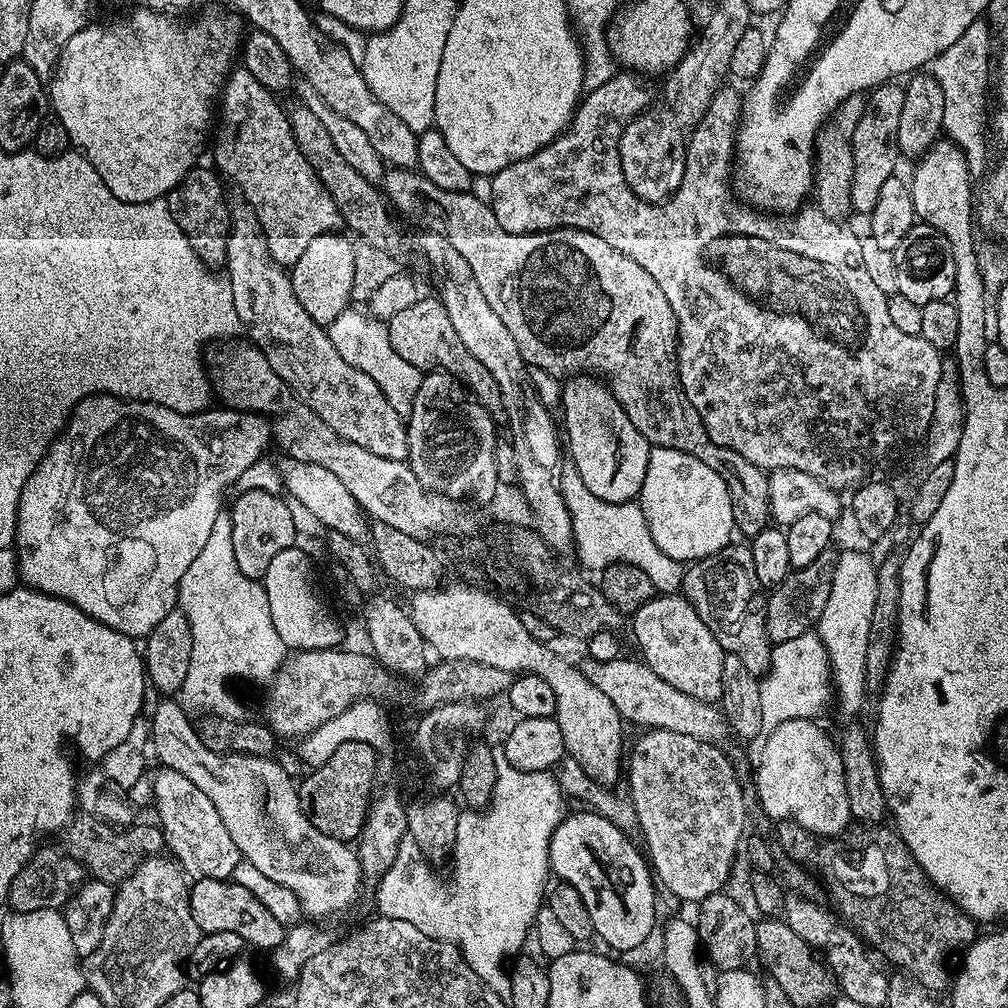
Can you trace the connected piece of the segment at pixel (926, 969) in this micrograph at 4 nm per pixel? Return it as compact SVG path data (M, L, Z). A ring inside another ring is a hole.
M860 826L857 827L857 832L849 831L843 838L828 838L823 843L811 832L791 830L792 832L781 834L780 844L792 855L793 861L805 862L804 860L816 859L817 866L829 876L829 886L840 895L839 915L841 917L844 915L843 919L871 947L873 944L890 963L912 972L911 979L926 991L933 994L947 993L950 988L948 959L955 952L963 953L968 945L977 939L977 921L966 915L953 900L949 900L939 888L935 888L928 881L922 866L918 866L906 842L902 842L899 831L889 828L888 826Z

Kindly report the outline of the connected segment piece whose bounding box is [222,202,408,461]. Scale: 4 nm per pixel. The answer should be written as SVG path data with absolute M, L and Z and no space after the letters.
M243 202L233 203L228 214L228 235L224 241L222 255L228 259L226 279L234 294L234 310L238 310L241 325L249 332L251 343L260 349L260 353L270 362L274 374L282 378L292 390L292 395L301 404L310 406L334 434L346 438L350 442L371 450L382 458L394 458L407 461L408 459L408 429L405 417L400 416L386 402L386 394L382 394L380 387L370 378L370 374L362 374L362 370L354 370L342 354L330 342L325 325L314 322L306 310L302 310L302 302L294 294L292 277L286 271L285 265L279 264L270 254L268 243L264 237L262 226L258 222L251 207Z

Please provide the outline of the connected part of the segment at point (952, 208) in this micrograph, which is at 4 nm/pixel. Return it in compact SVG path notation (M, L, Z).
M939 140L929 148L917 161L917 168L910 187L914 198L917 217L926 224L942 231L953 247L955 264L955 284L957 289L963 290L968 284L968 276L972 280L983 279L983 269L978 262L978 252L974 240L976 226L974 223L974 189L972 190L972 173L966 157L949 140Z

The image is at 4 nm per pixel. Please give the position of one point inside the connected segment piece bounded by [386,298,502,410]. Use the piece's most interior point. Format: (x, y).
(423, 334)

